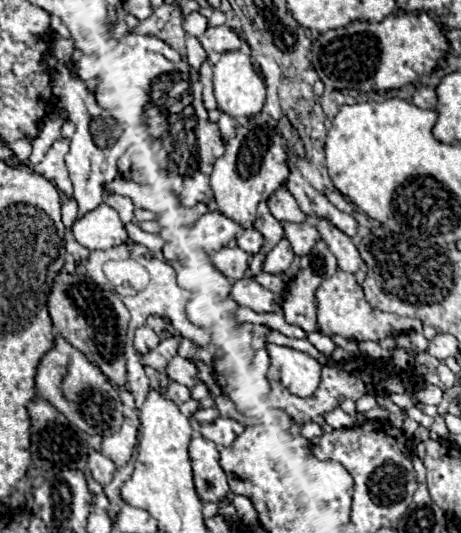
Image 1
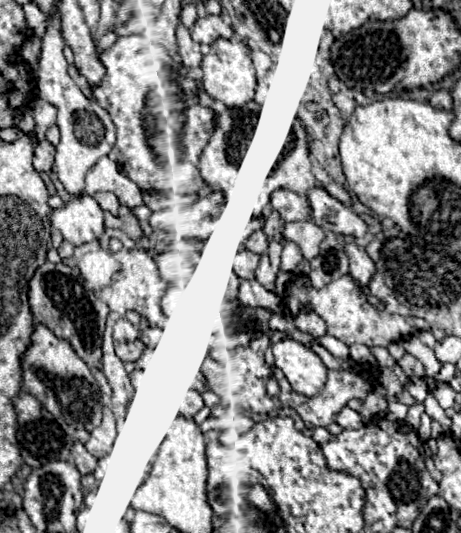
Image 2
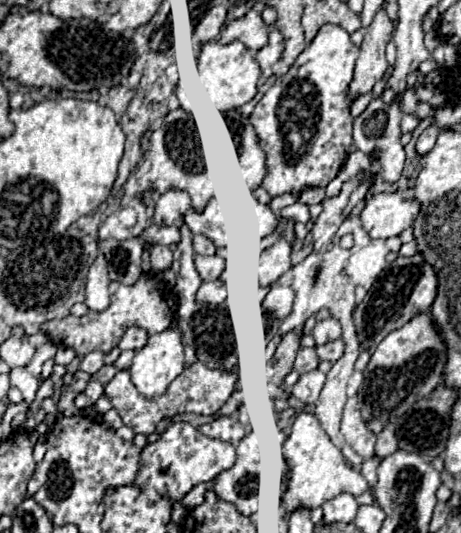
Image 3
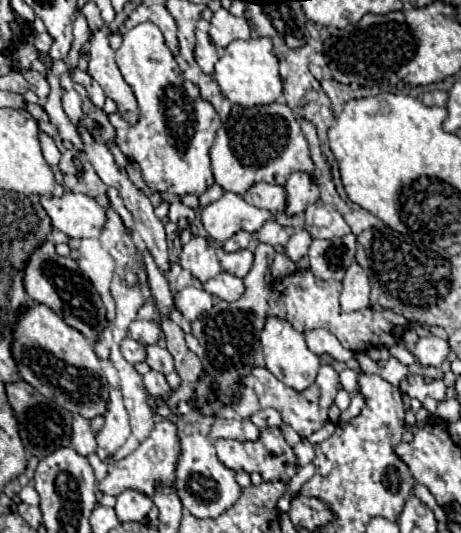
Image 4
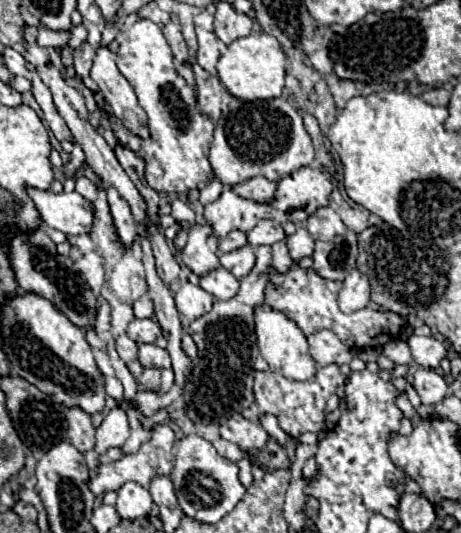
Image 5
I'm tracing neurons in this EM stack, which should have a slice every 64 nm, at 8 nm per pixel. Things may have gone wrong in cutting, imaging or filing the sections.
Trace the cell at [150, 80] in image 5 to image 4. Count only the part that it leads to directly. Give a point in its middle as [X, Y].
[172, 142]

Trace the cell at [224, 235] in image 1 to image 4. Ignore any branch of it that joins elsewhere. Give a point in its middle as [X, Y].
[222, 220]

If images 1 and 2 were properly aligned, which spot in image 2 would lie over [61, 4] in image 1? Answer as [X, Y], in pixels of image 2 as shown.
[45, 0]

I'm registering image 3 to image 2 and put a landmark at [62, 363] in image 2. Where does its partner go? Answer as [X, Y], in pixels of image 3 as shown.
[394, 361]

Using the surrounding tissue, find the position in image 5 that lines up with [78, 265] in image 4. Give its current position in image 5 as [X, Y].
[78, 265]

